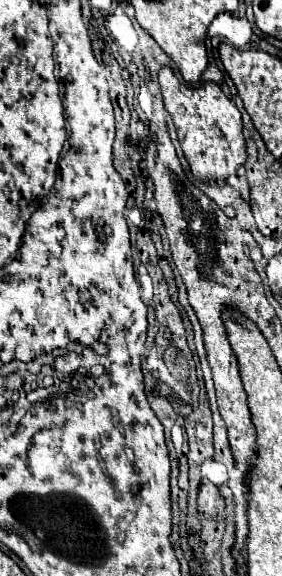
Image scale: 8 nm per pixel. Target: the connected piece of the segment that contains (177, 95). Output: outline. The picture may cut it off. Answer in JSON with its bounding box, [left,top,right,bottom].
[159,67,247,181]

